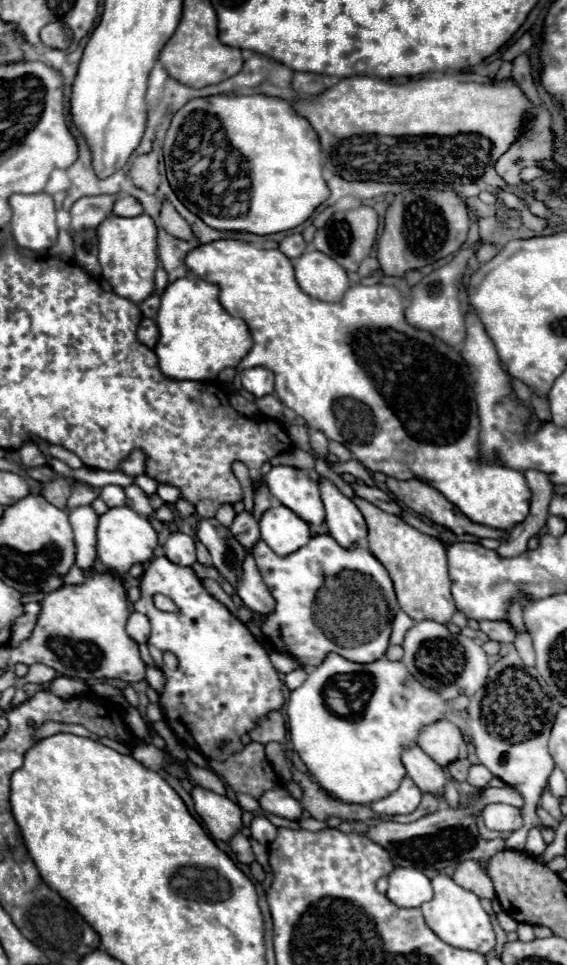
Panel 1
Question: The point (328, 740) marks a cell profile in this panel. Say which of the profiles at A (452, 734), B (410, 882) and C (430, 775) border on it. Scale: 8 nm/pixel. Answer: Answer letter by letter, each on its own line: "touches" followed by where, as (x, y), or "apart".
A: touches (425, 725)
B: apart
C: touches (401, 759)

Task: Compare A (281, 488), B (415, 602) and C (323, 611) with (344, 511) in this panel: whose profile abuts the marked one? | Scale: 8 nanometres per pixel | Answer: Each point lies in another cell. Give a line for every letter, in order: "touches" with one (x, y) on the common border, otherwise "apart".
A: touches (321, 500)
B: touches (363, 518)
C: touches (343, 546)

